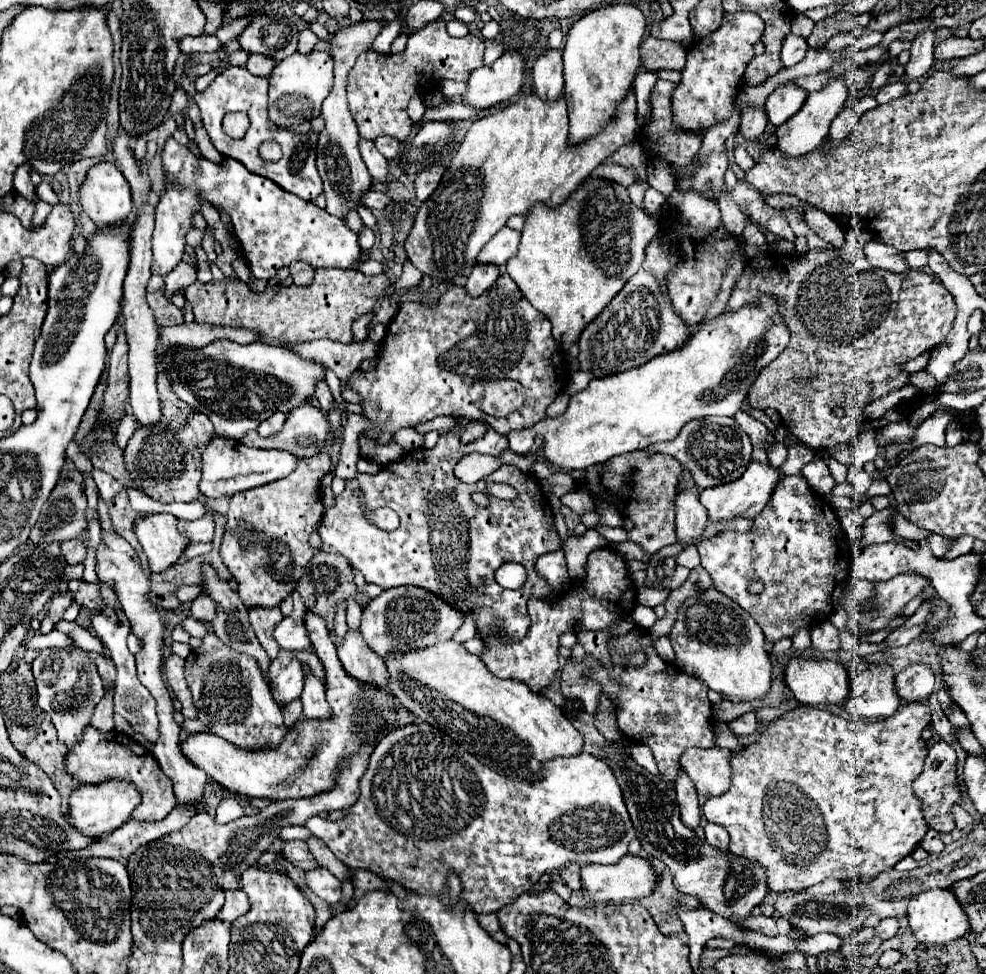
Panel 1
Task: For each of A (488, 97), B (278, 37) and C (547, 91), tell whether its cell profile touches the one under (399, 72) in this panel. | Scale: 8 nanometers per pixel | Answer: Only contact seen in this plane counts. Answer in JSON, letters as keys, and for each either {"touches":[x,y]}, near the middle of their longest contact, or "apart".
{"A":{"touches":[472,72]},"B":"apart","C":"apart"}

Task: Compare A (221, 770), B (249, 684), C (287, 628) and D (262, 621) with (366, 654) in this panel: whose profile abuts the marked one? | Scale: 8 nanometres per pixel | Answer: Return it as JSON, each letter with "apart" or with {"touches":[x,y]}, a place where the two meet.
{"A":{"touches":[354,679]},"B":"apart","C":"apart","D":"apart"}

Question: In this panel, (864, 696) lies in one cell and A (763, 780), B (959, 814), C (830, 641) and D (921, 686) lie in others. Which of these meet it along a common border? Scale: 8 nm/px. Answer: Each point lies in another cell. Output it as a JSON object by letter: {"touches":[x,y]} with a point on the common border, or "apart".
{"A":{"touches":[877,719]},"B":"apart","C":"apart","D":{"touches":[894,689]}}

